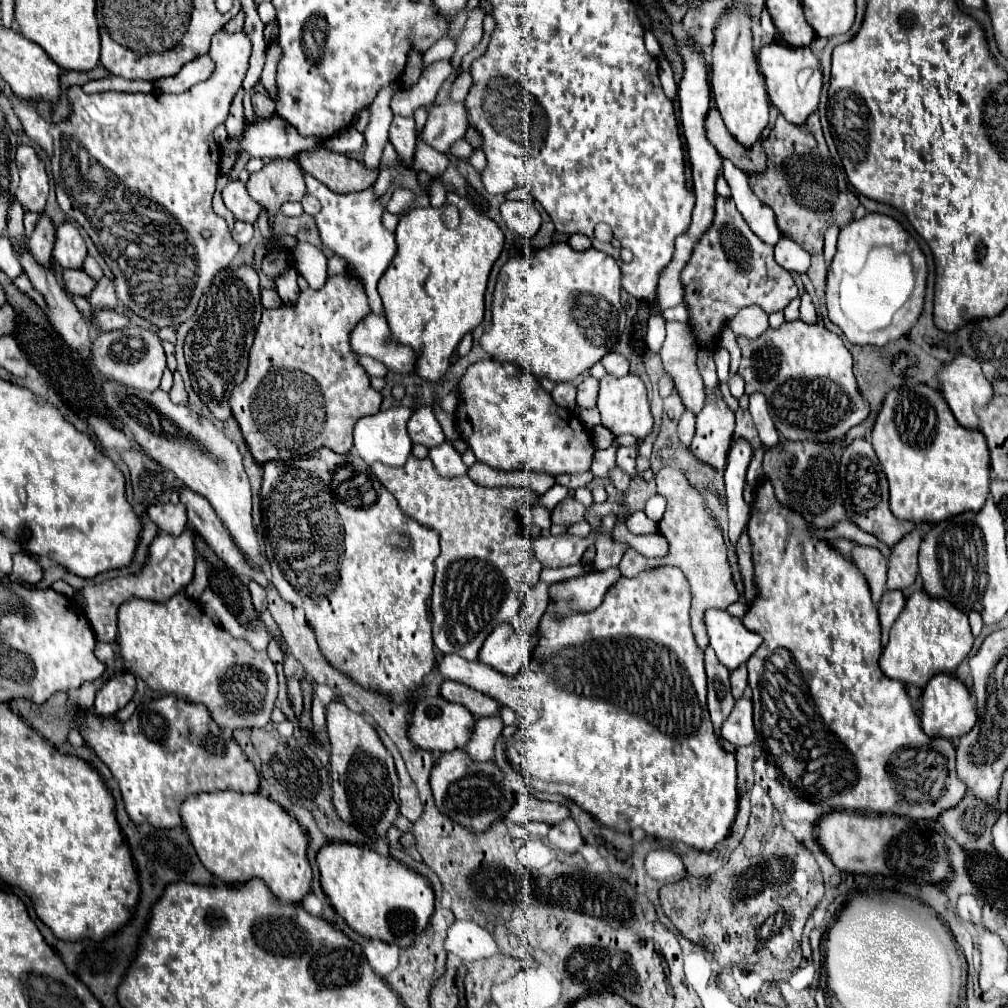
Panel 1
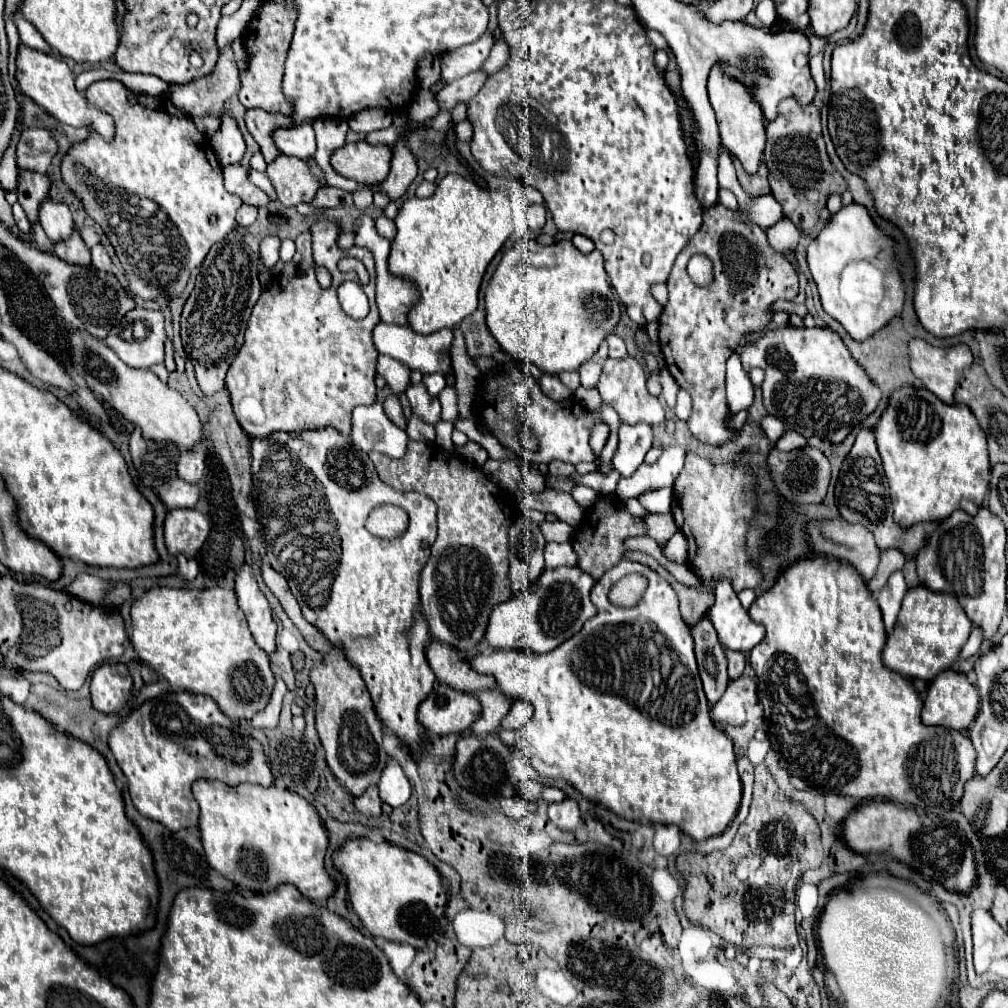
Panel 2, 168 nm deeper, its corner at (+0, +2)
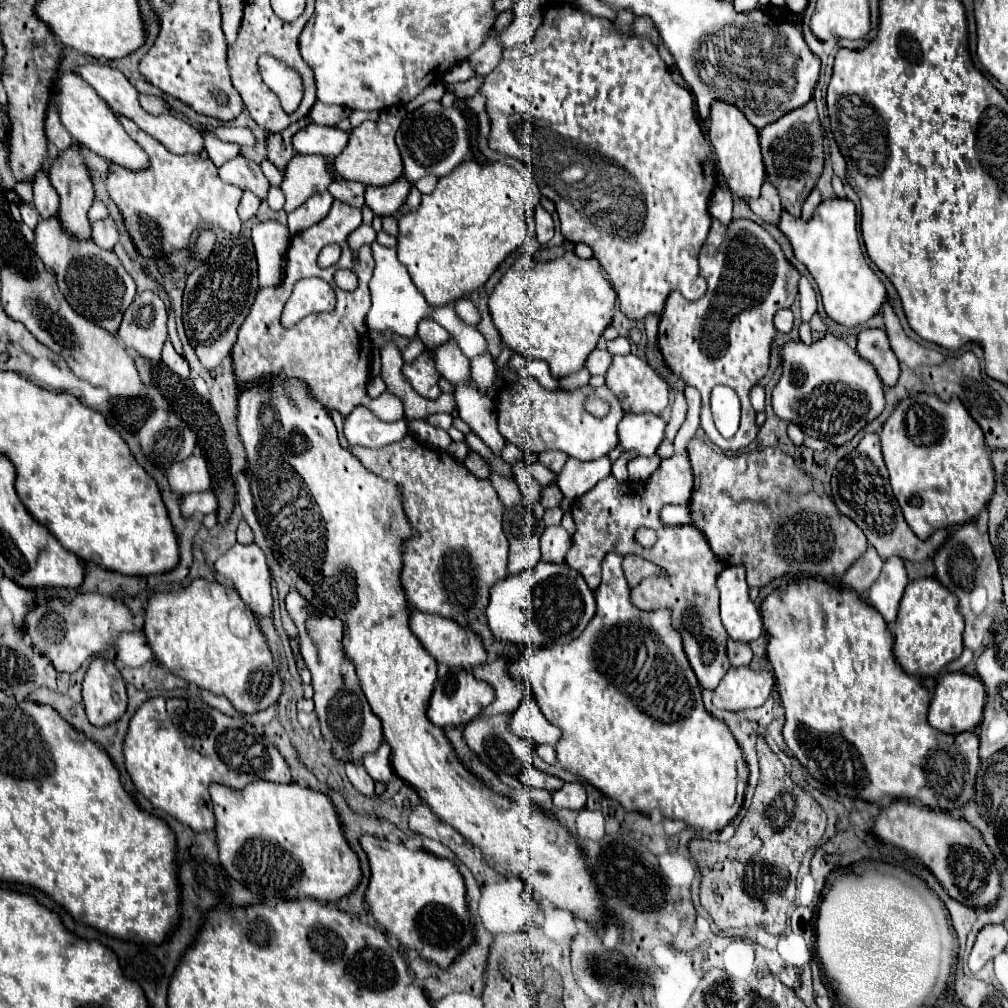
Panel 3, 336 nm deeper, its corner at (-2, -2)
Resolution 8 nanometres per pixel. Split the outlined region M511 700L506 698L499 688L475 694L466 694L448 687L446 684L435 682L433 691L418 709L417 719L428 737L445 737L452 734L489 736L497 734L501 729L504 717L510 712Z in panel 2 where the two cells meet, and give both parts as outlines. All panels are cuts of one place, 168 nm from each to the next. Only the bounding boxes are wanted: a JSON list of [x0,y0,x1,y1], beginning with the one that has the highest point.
[[417,682,482,737],[469,688,511,737]]

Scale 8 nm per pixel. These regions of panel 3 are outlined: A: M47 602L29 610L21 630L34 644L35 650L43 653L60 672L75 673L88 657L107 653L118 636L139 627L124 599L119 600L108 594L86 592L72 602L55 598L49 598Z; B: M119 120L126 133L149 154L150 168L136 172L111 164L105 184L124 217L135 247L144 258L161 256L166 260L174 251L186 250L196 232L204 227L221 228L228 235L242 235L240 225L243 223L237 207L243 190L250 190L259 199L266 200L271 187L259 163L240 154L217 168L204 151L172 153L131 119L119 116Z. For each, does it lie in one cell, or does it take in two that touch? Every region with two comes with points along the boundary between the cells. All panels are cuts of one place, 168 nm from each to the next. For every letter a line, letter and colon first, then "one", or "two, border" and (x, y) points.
A: one
B: two, border (217, 168), (217, 173), (222, 180), (235, 184), (242, 190)

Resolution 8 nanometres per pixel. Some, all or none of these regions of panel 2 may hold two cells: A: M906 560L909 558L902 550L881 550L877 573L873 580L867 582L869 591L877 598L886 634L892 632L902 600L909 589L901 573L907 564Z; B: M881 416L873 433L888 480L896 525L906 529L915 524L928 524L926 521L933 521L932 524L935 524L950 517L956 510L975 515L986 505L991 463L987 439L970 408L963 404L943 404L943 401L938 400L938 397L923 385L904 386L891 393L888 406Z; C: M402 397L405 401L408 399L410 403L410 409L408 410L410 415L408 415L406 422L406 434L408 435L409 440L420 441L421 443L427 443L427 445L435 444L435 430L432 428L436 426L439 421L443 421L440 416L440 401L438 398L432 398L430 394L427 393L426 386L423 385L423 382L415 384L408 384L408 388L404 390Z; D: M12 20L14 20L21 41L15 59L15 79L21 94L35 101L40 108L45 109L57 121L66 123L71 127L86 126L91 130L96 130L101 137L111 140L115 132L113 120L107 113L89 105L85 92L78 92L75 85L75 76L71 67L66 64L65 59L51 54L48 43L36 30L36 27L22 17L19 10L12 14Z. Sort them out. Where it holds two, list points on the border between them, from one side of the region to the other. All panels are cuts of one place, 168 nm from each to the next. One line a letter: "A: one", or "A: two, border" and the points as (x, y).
A: two, border (900, 572), (895, 571), (876, 596)
B: one
C: two, border (410, 414), (412, 413), (420, 421), (432, 426)
D: two, border (21, 44), (26, 44), (50, 54)

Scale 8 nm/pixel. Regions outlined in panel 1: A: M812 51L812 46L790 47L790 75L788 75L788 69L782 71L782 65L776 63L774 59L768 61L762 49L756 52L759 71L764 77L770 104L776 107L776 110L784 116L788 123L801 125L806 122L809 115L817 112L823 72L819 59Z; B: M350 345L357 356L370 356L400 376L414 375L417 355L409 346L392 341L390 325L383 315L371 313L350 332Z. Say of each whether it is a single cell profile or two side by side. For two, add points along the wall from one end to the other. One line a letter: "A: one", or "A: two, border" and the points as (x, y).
A: one
B: one

